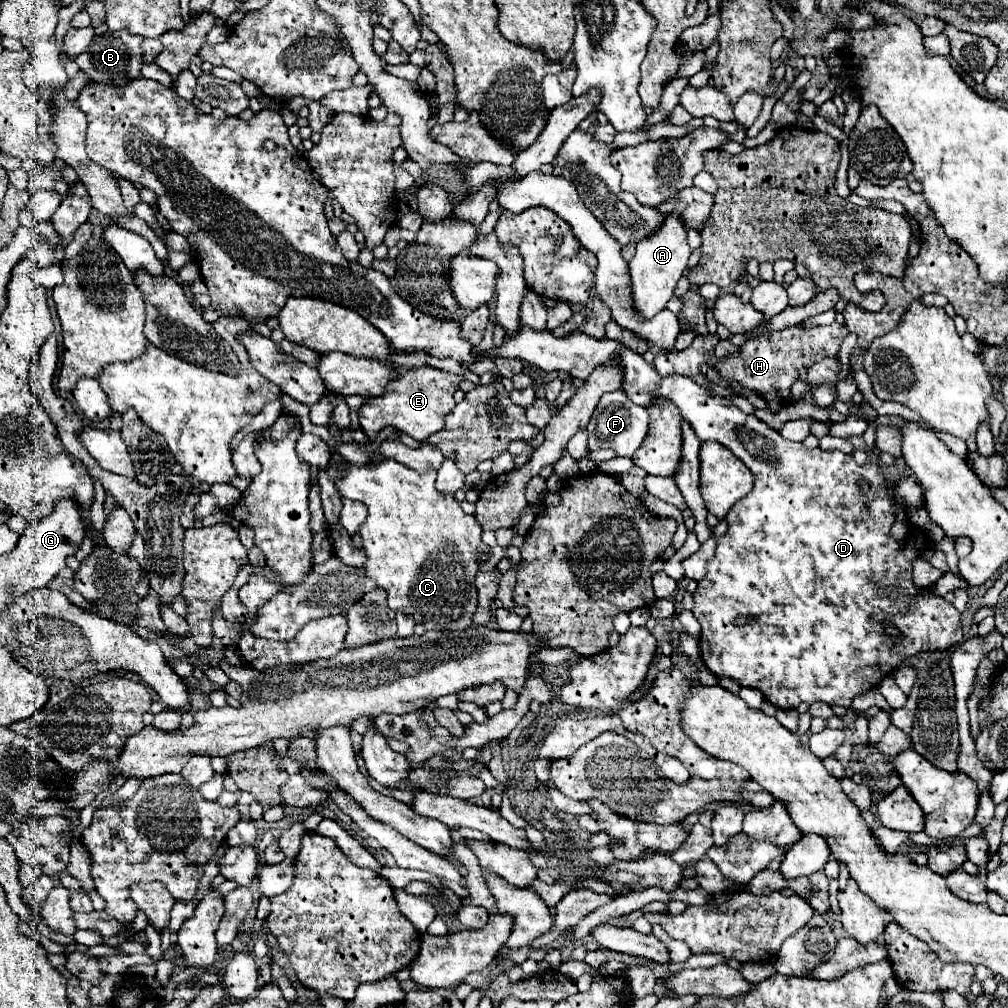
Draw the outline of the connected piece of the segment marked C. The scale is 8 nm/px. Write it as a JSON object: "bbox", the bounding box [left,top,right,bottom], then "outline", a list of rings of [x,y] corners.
{"bbox":[336,460,488,630],"outline":[[[382,460],[378,466],[354,466],[354,464],[348,464],[346,468],[346,476],[342,476],[342,480],[336,482],[336,488],[338,492],[344,496],[344,498],[350,498],[350,500],[360,500],[362,504],[366,504],[368,508],[368,516],[364,520],[364,524],[358,528],[358,534],[362,536],[362,548],[366,552],[366,564],[364,564],[364,570],[366,570],[366,576],[374,578],[378,582],[380,588],[384,588],[388,592],[388,604],[392,610],[408,610],[416,622],[424,624],[426,630],[456,630],[456,628],[468,628],[472,624],[472,616],[476,612],[476,606],[478,606],[478,592],[474,588],[474,578],[476,578],[476,572],[478,572],[478,562],[476,562],[476,550],[488,550],[488,546],[482,542],[482,528],[478,524],[478,520],[472,516],[472,514],[464,514],[464,510],[460,508],[460,502],[452,496],[452,494],[442,494],[434,488],[434,482],[436,482],[436,472],[426,472],[426,474],[420,474],[420,472],[414,472],[412,468],[406,468],[402,464],[398,464],[396,460]]]}

